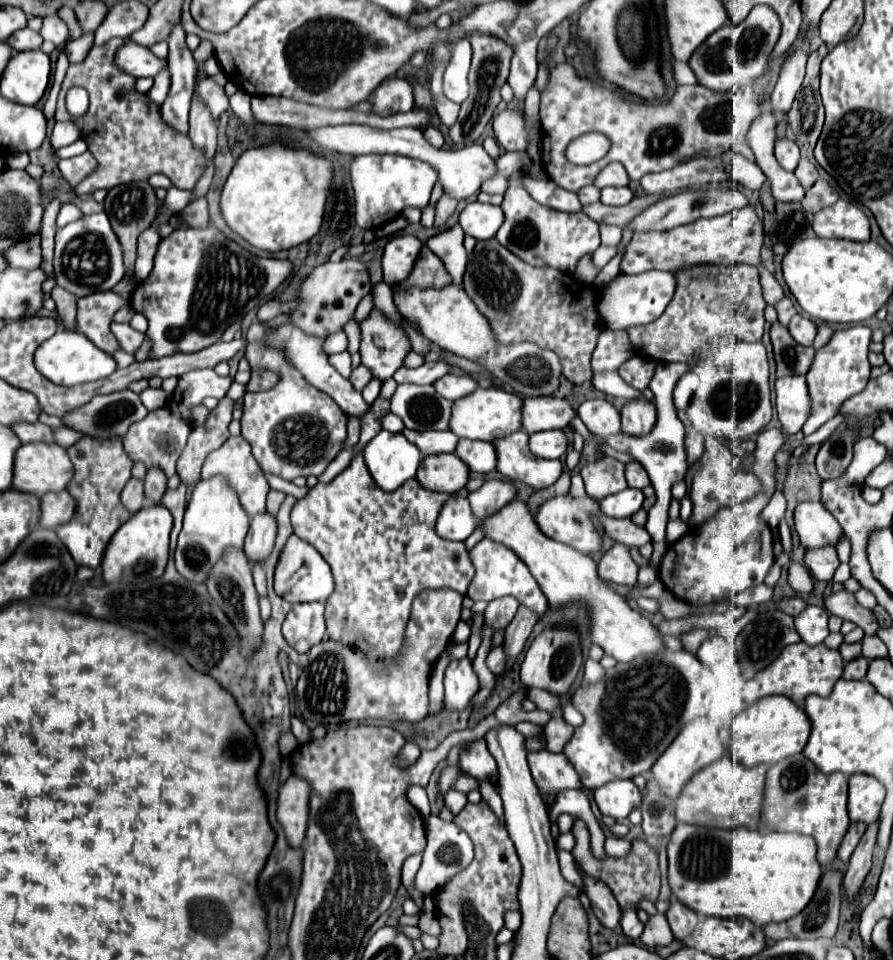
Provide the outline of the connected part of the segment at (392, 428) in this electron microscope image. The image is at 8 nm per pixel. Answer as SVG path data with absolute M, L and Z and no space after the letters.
M389 412L389 414L385 414L385 416L381 418L381 426L383 426L385 430L389 430L389 432L401 432L401 418L395 416L393 412Z

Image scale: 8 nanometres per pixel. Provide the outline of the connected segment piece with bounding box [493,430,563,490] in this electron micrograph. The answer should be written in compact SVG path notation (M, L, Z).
M523 430L513 432L503 440L493 440L497 452L497 470L511 480L535 486L537 490L555 484L563 470L561 462L533 456L527 440L529 436Z

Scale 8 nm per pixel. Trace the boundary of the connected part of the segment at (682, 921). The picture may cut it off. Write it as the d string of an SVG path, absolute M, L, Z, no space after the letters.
M671 898L671 906L665 916L669 920L669 926L675 934L675 938L681 942L685 942L693 934L697 922L699 922L697 914L693 910L689 910L687 906L683 906L677 898Z

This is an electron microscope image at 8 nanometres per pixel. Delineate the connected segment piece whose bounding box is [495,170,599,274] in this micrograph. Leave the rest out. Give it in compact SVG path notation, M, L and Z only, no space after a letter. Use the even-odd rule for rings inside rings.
M521 170L513 174L515 180L509 182L509 188L505 192L505 200L501 204L505 222L495 234L495 238L511 250L515 256L525 260L531 266L551 266L563 272L575 272L577 262L583 254L591 254L599 248L599 226L595 220L591 220L583 212L559 212L551 210L549 206L543 206L535 202L517 182L521 178Z

